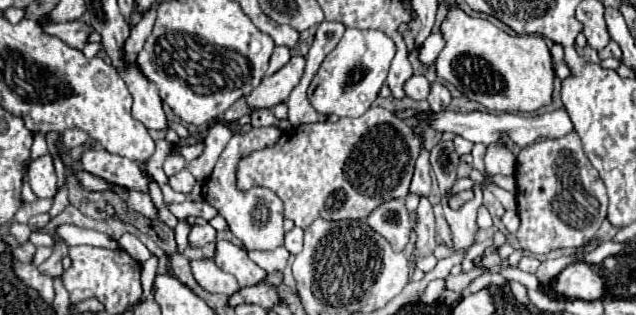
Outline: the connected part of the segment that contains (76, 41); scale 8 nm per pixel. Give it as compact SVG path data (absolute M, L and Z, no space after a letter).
M73 20L73 22L65 22L65 24L49 24L49 26L43 26L43 30L47 34L61 38L65 44L69 44L77 50L85 48L87 38L91 34L91 26L81 20Z

